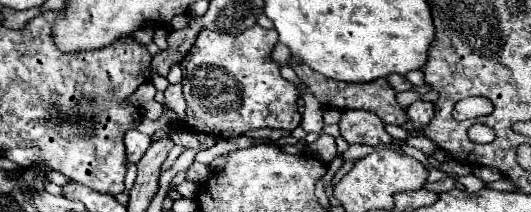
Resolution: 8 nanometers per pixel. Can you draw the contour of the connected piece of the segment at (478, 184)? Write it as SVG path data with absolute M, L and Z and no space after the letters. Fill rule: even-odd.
M473 174L467 176L453 176L458 182L463 184L468 192L477 192L484 188L486 184Z

